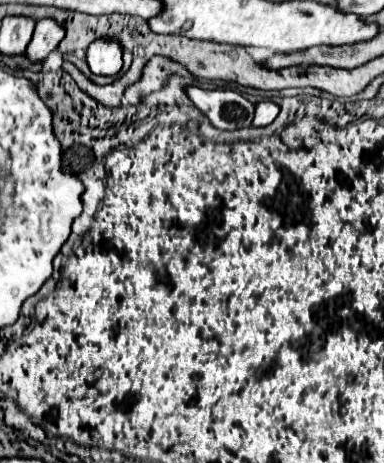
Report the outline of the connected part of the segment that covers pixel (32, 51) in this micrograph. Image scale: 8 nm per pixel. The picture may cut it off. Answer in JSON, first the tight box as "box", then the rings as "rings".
{"box":[26,19,64,63],"rings":[[[52,19],[38,21],[36,29],[34,29],[34,35],[32,35],[32,41],[26,49],[26,57],[32,63],[44,61],[56,49],[56,45],[60,43],[62,37],[64,37],[64,29],[58,27],[58,23],[54,25]]]}

